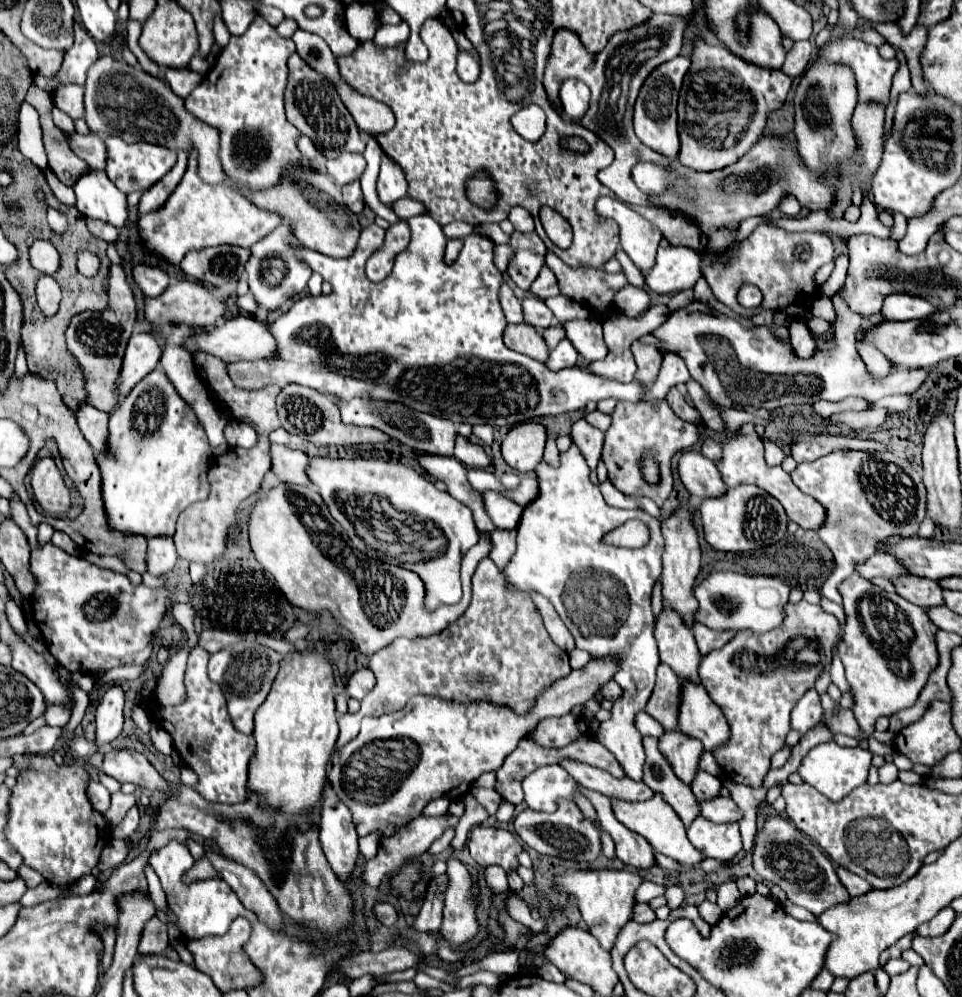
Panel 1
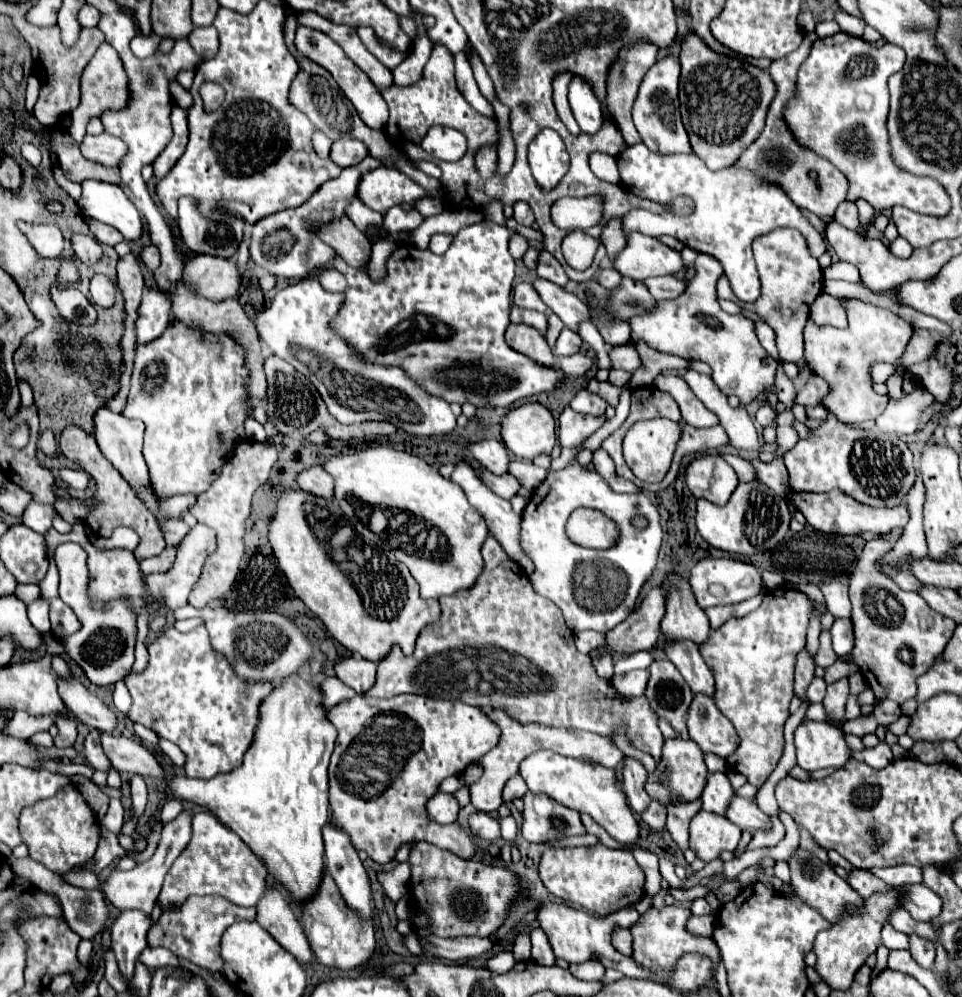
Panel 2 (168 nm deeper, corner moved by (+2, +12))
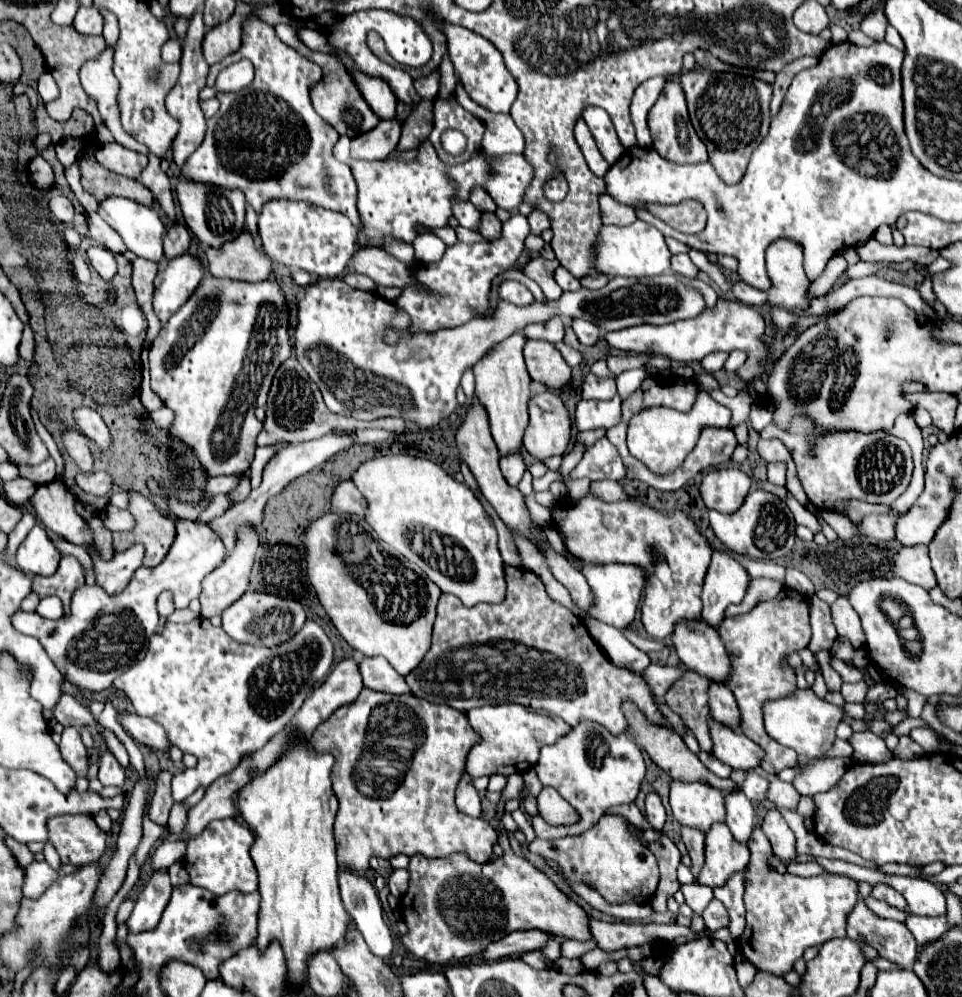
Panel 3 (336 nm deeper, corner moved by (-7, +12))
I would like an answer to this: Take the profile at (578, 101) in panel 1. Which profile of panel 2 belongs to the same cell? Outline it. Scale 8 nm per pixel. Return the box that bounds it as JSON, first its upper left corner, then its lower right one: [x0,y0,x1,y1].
[569,75,603,133]

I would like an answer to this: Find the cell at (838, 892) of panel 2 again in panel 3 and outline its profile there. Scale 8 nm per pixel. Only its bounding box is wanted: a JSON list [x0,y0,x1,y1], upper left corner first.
[848,899,918,969]

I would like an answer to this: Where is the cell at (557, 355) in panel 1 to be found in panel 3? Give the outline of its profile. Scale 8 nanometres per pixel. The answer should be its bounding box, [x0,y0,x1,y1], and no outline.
[572,319,600,345]

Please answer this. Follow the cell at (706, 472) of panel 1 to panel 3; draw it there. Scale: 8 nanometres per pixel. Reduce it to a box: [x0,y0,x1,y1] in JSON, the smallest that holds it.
[700,469,752,515]

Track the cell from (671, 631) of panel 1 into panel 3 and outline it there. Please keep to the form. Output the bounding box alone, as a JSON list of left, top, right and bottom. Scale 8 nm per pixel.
[708,683,740,731]

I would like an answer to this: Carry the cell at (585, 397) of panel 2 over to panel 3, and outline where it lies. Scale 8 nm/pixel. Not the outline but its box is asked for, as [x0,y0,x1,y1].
[582,373,616,399]

